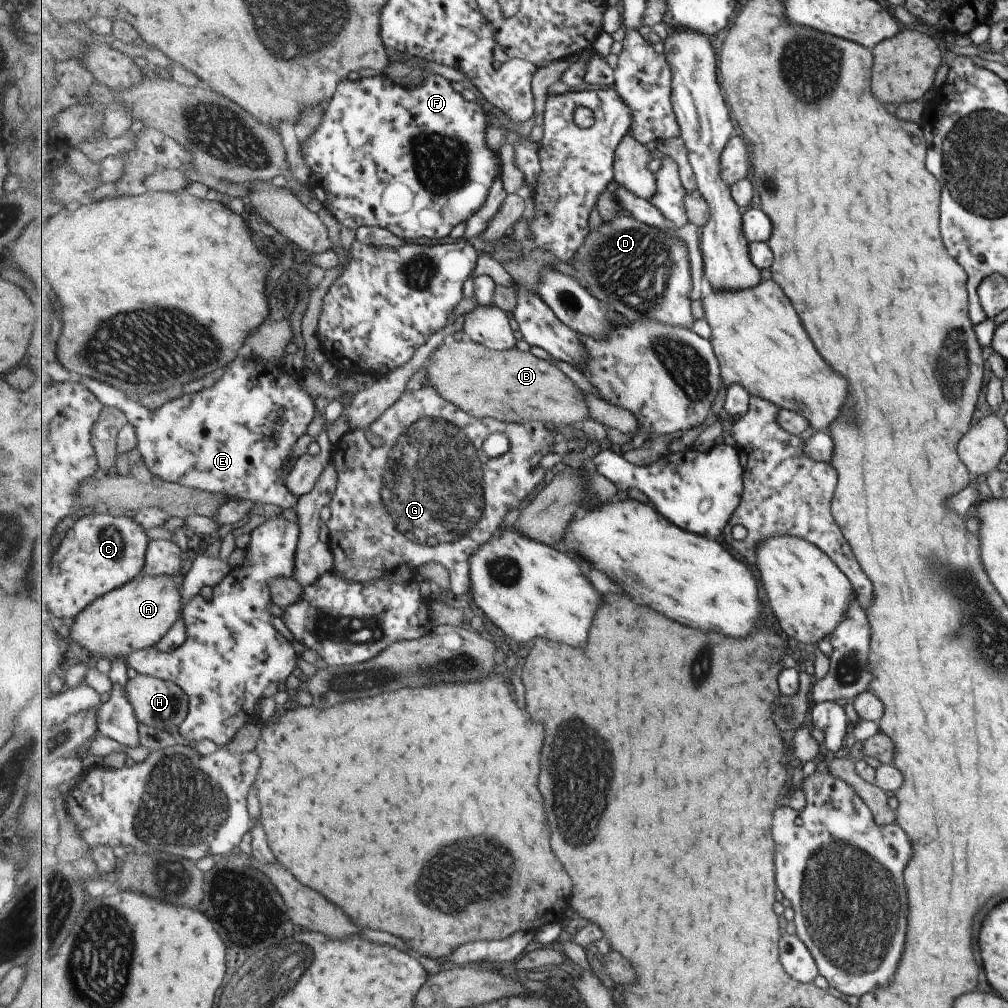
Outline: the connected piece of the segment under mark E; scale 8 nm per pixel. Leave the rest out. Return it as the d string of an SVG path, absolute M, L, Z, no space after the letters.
M246 351L240 353L235 362L223 371L222 378L211 388L184 394L174 401L168 401L155 412L126 396L125 391L110 383L90 377L80 378L99 396L106 407L118 407L126 412L130 424L136 427L139 436L138 449L146 464L164 481L226 495L229 502L234 499L248 499L257 505L275 504L283 509L297 509L301 498L288 488L287 478L284 480L280 476L280 470L286 461L290 460L296 442L302 438L302 434L307 433L308 427L318 415L314 394L307 392L297 374L292 375L283 370L278 376Z

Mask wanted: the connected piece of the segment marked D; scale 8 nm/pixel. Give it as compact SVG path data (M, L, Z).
M620 214L616 220L603 222L597 229L591 230L586 243L575 254L574 269L577 271L576 277L591 289L594 296L598 296L602 302L612 304L618 312L622 312L624 317L628 316L632 321L652 317L672 326L692 328L694 324L696 319L693 311L695 300L692 300L694 278L690 266L690 248L683 239L670 231L638 220L632 214L630 216Z

